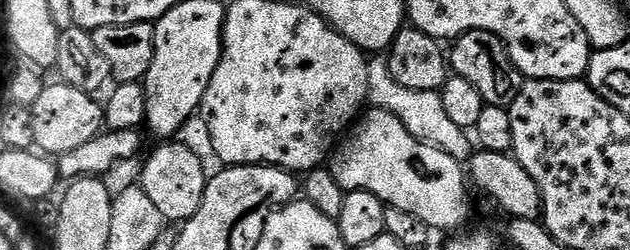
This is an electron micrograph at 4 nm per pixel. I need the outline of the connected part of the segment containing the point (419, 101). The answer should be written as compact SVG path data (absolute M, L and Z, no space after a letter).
M381 55L374 56L369 63L369 101L378 109L391 111L391 115L395 115L395 119L399 119L399 123L403 123L415 139L431 147L439 147L439 151L447 151L462 163L468 162L474 152L475 145L470 134L447 116L440 92L411 91L411 87L395 83L389 74L389 62Z

